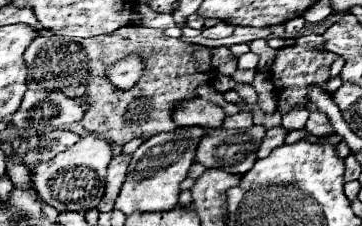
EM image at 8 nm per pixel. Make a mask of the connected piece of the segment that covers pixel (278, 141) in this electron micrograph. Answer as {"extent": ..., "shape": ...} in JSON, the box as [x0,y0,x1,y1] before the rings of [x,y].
{"extent":[257,126,289,158],"shape":[[[277,126],[277,128],[267,130],[267,136],[265,136],[263,142],[261,142],[261,148],[259,148],[259,152],[257,152],[257,158],[269,156],[273,148],[277,148],[277,146],[281,146],[281,144],[285,142],[285,136],[287,136],[287,134],[289,134],[289,132],[287,132],[283,126]]]}

